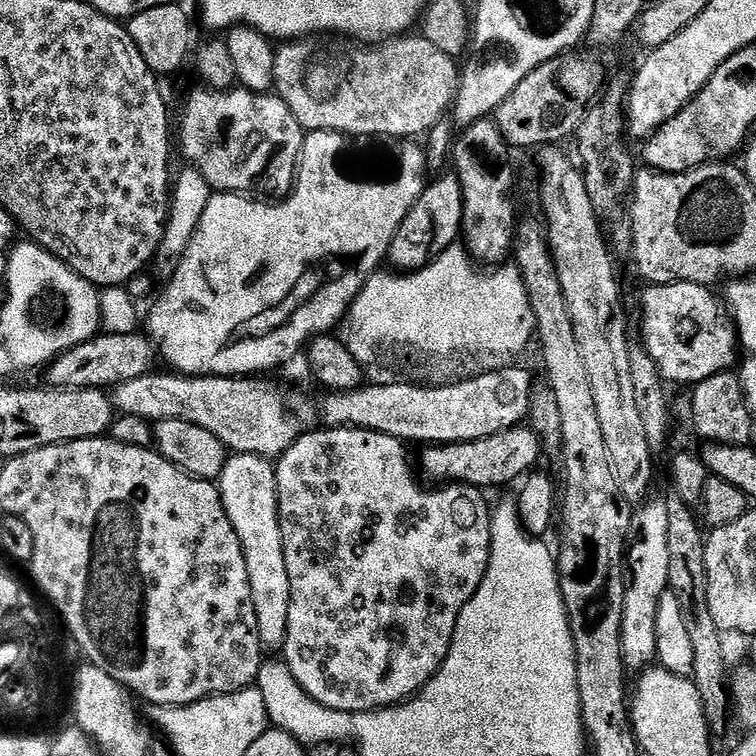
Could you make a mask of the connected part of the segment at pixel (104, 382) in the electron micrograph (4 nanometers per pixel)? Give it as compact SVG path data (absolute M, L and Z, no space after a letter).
M139 331L132 333L97 334L91 340L82 342L78 346L71 348L69 352L63 352L47 365L47 383L54 388L103 388L124 384L127 380L133 380L138 376L143 376L149 371L152 363L158 360L158 352L151 339Z

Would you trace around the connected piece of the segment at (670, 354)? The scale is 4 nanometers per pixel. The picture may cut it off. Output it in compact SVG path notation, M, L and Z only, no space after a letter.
M676 280L672 284L654 284L645 287L640 296L640 328L644 331L642 347L648 351L665 381L695 386L719 372L729 371L738 360L736 325L725 301L715 296L711 287Z

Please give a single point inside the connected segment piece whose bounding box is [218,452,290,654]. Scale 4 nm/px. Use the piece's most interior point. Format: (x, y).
(247, 485)

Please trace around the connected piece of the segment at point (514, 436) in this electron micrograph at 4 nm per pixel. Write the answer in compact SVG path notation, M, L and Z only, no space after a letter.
M517 426L508 429L507 432L499 432L493 436L487 436L481 440L472 440L469 444L437 444L423 449L420 456L420 468L432 480L436 482L459 482L473 488L489 490L494 484L508 484L511 480L519 478L523 472L528 472L536 464L536 459L541 459L541 447L539 438L536 437L532 428Z

